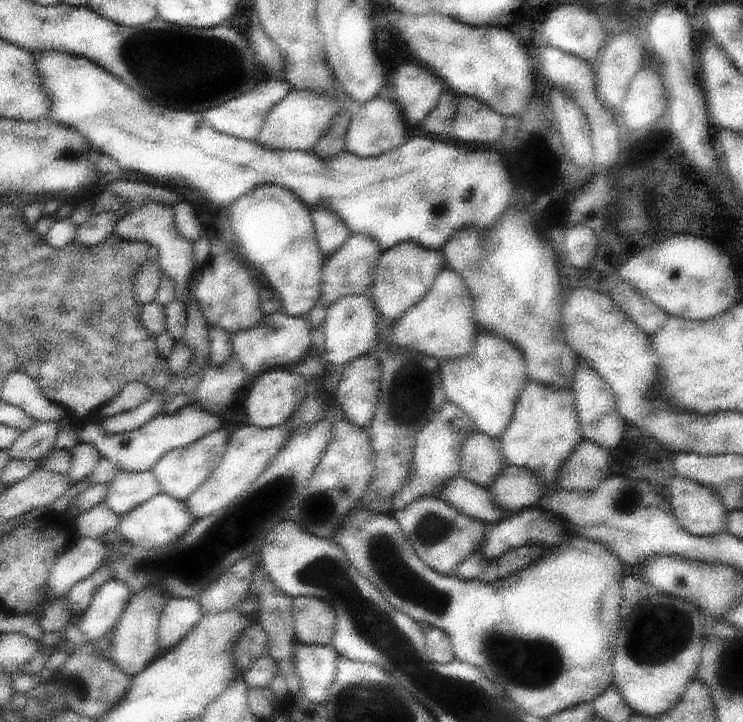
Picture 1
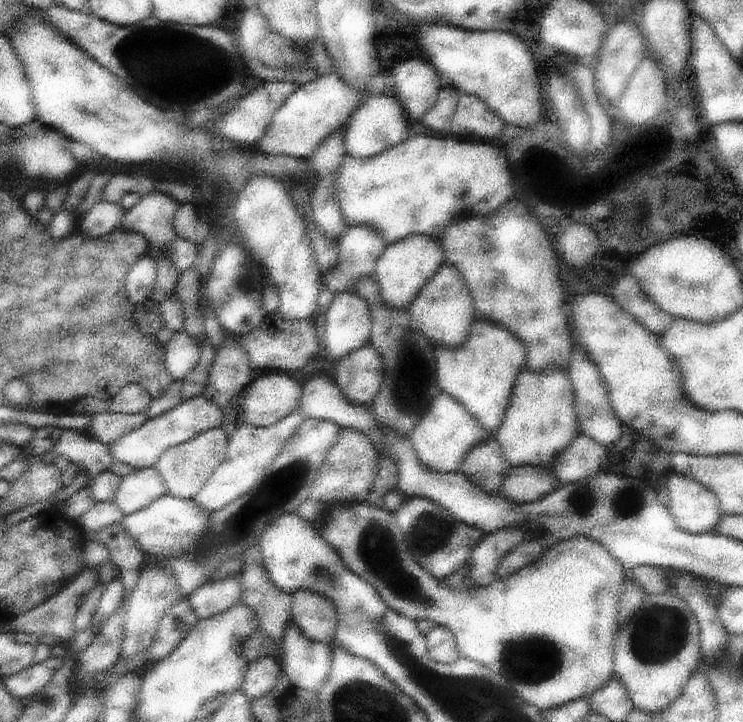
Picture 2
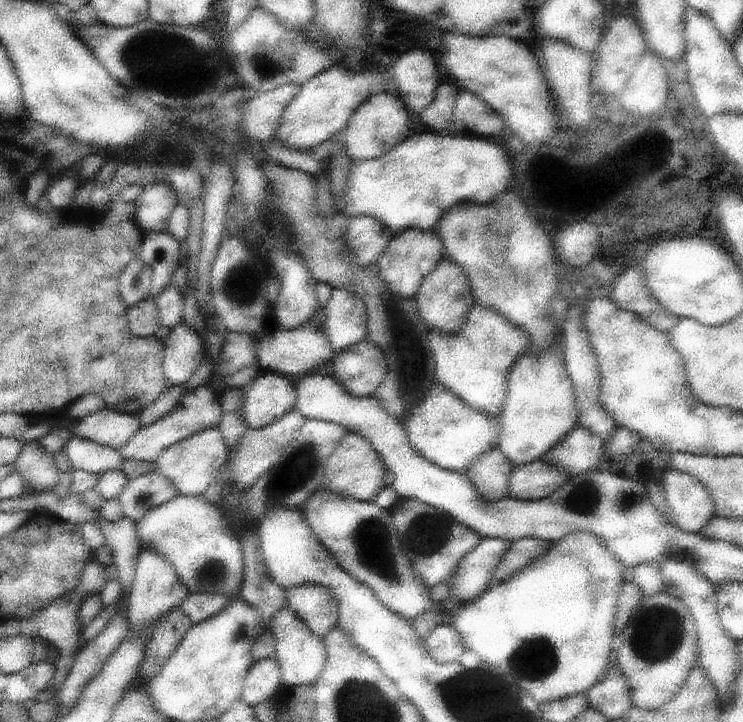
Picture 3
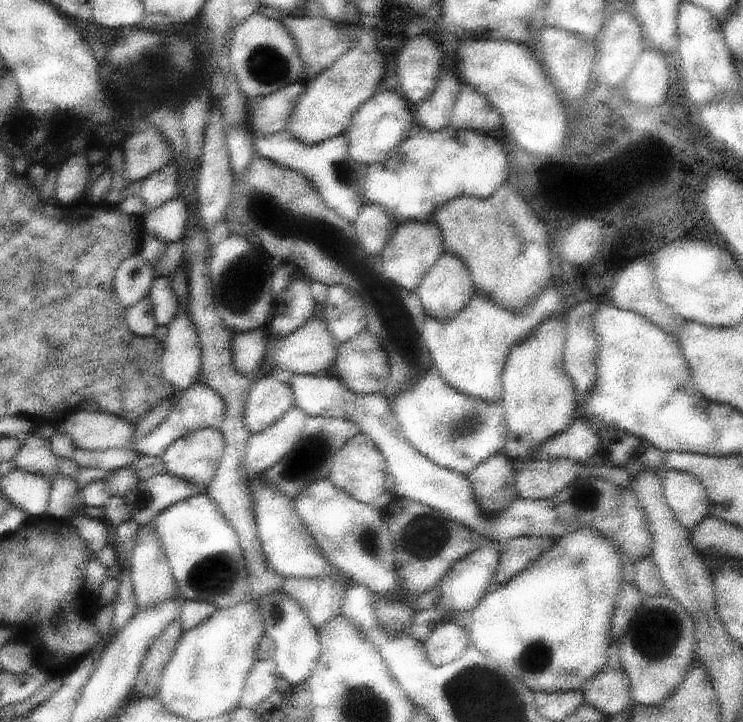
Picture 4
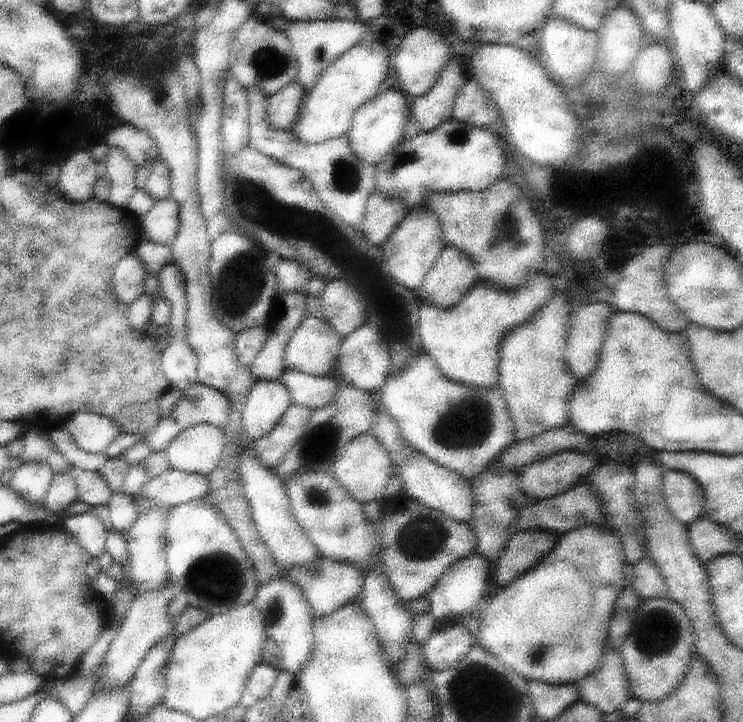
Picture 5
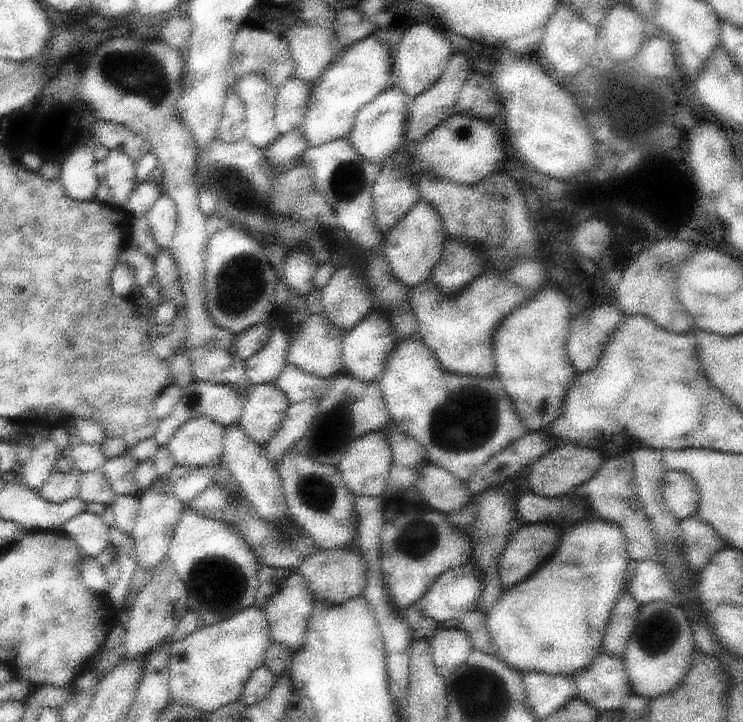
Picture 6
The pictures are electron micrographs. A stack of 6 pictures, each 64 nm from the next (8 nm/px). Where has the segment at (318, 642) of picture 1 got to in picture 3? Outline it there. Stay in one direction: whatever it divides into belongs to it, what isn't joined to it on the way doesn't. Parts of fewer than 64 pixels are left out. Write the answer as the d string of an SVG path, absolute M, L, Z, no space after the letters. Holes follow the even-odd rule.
M301 584L295 588L287 588L285 594L295 614L307 620L311 630L315 630L321 638L325 638L339 624L341 604L331 588Z

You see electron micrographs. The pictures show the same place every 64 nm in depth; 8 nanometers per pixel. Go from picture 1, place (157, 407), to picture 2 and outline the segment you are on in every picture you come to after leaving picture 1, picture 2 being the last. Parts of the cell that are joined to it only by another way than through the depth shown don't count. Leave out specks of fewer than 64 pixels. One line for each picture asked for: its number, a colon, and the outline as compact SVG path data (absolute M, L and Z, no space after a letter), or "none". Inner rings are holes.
2: M147 412L139 414L103 414L103 416L93 416L91 424L83 430L87 436L99 442L119 442L121 438L129 436L131 432L139 430L149 422Z

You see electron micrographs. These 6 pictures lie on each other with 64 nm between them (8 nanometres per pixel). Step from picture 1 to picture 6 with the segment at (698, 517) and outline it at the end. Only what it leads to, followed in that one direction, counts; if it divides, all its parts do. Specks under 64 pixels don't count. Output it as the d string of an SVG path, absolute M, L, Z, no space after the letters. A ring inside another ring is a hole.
M665 472L663 498L667 510L675 516L677 522L695 518L695 512L699 512L701 496L697 488L699 486L695 486L695 478L683 472Z

